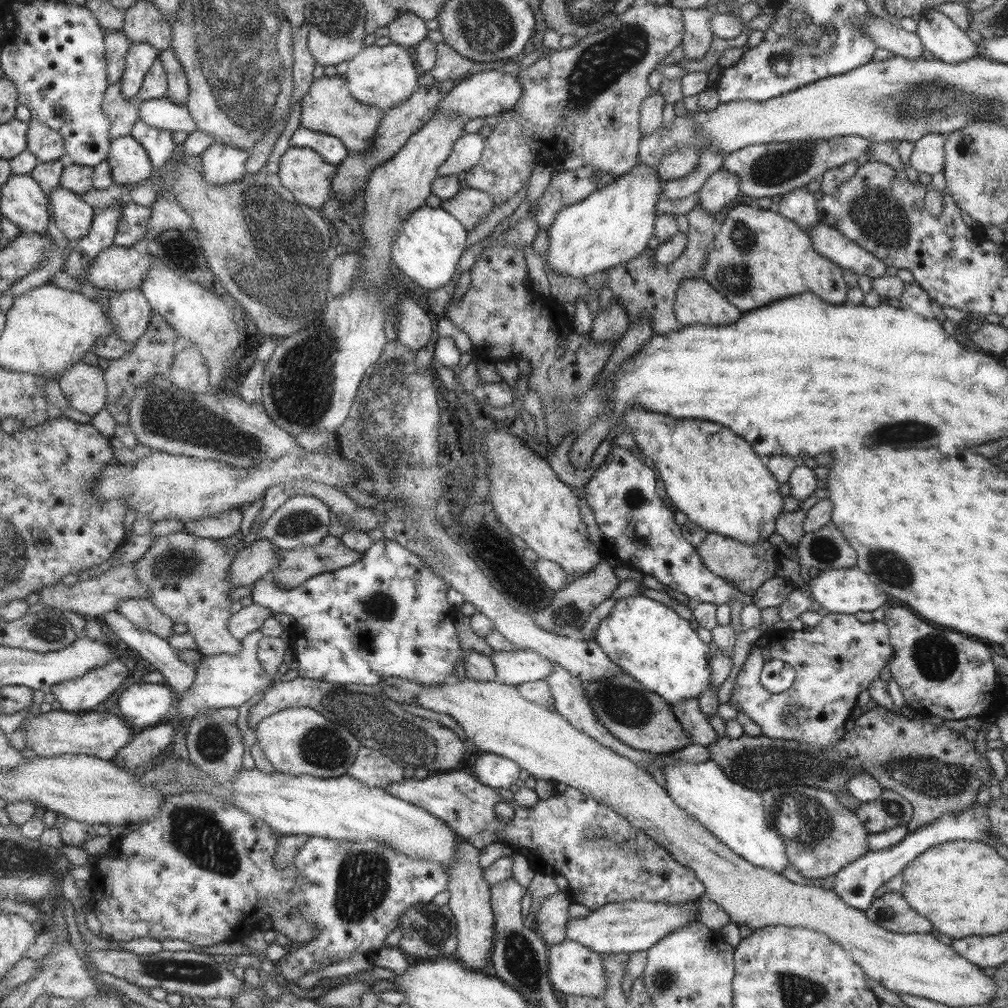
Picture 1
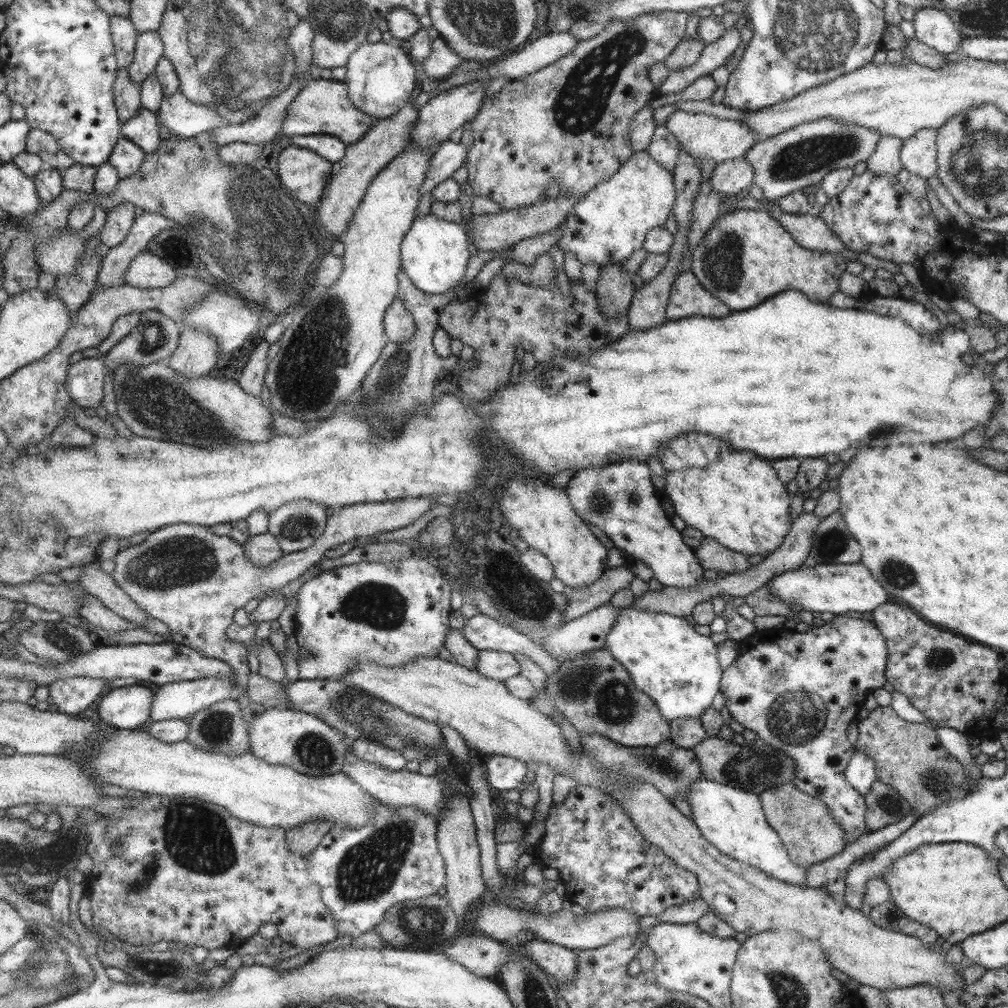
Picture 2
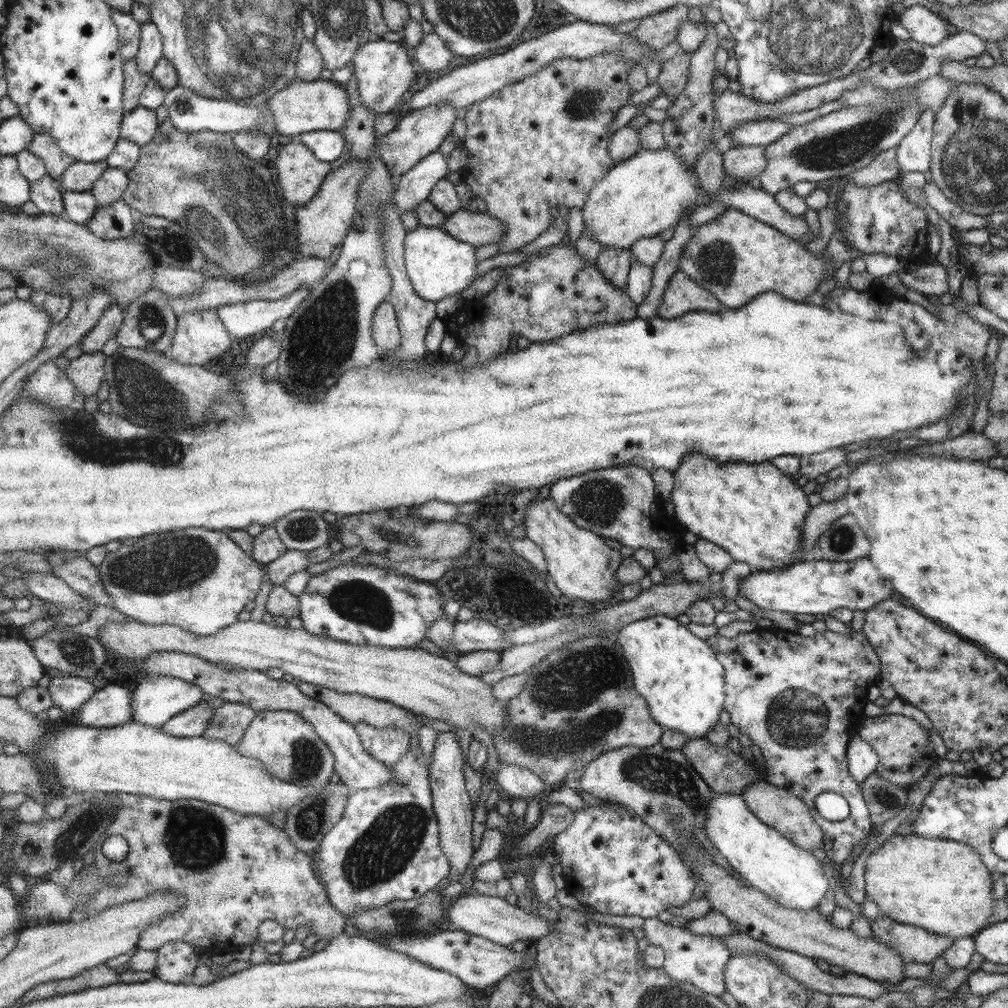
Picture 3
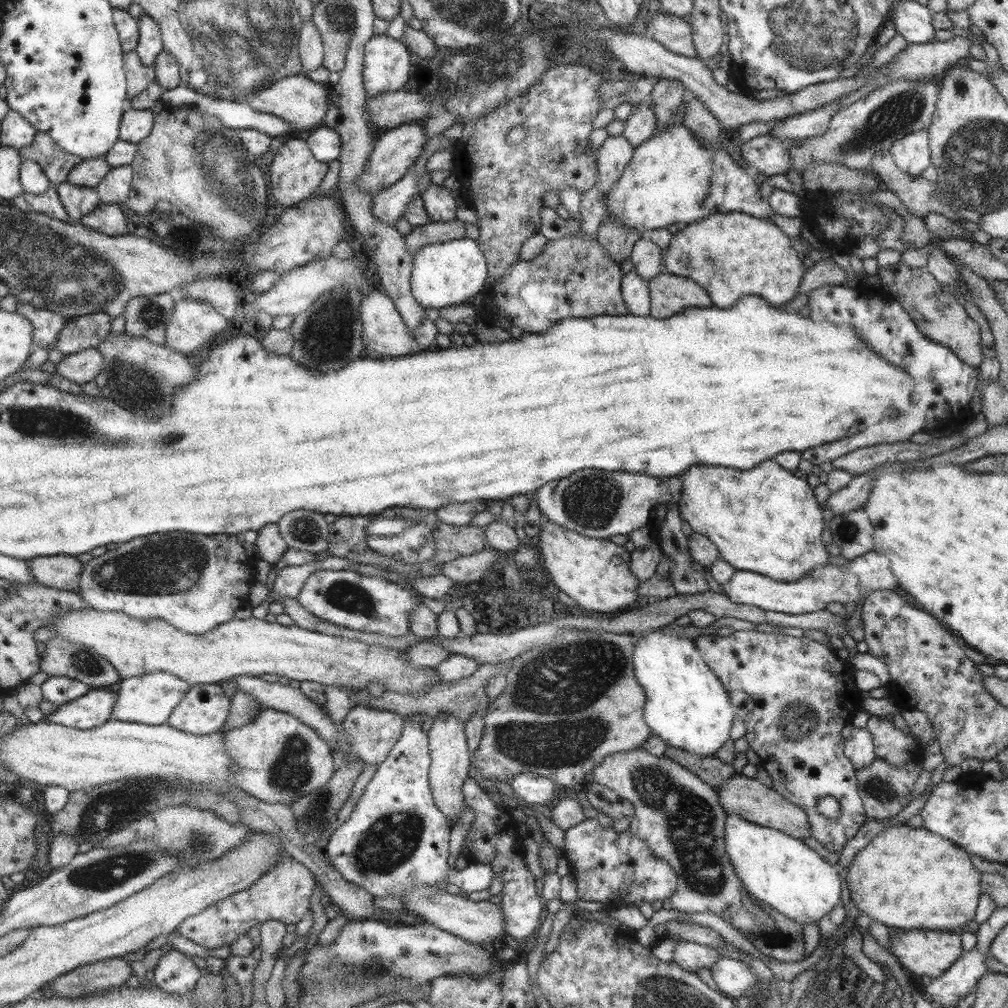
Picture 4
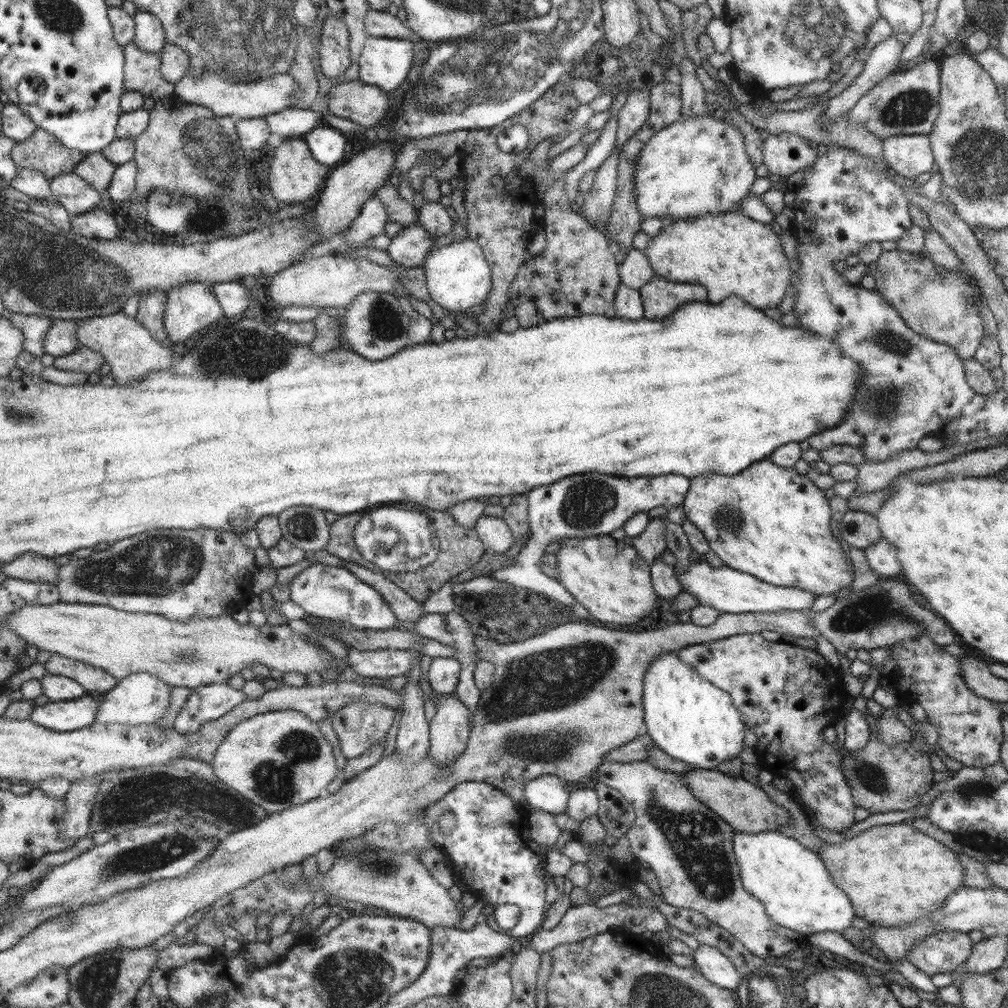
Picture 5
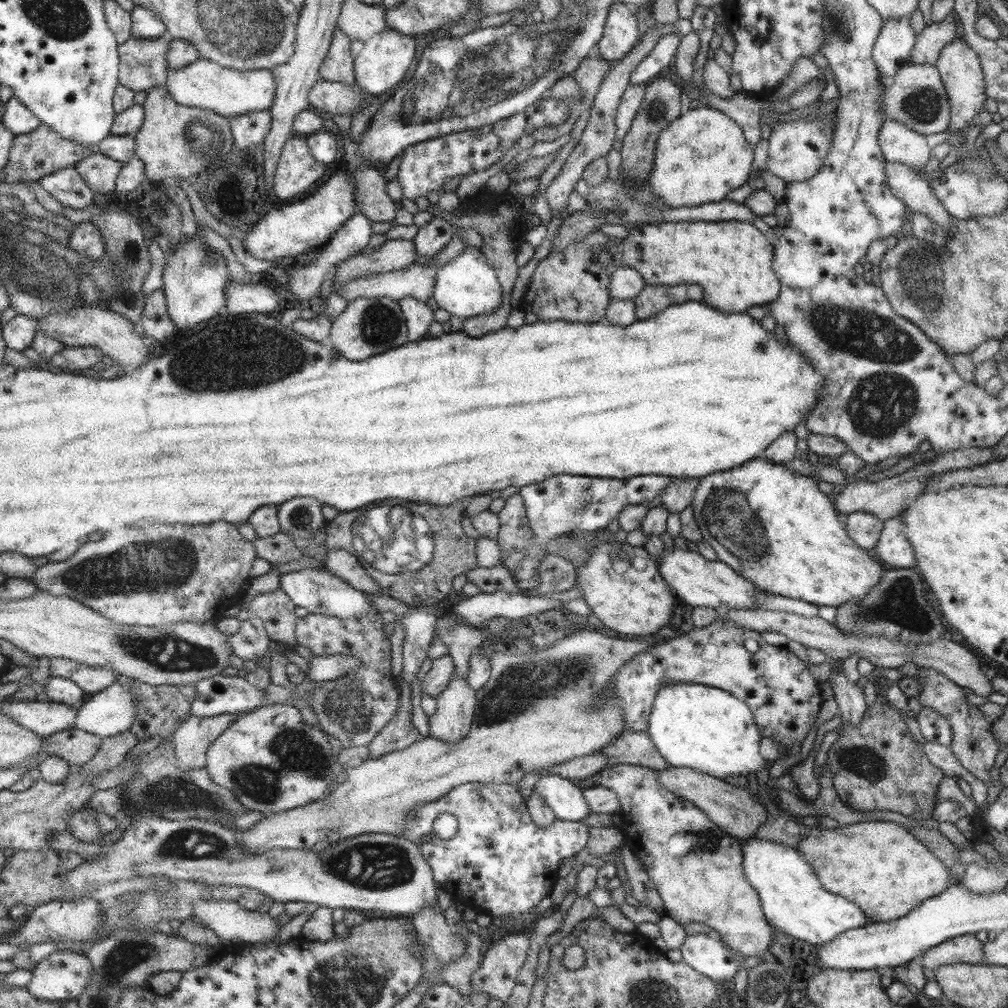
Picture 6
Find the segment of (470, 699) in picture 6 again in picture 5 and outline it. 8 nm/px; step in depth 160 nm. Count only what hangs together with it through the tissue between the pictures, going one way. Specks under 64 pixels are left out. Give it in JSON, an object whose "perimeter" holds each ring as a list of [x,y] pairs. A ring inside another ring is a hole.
{"perimeter":[[[453,693],[434,699],[435,714],[430,720],[428,754],[435,766],[451,766],[466,749],[469,709]]]}

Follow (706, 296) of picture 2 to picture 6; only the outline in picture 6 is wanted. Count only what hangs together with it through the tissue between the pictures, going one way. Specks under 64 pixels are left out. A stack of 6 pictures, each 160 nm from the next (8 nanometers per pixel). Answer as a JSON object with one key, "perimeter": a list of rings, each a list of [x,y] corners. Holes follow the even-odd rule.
{"perimeter":[[[651,286],[645,287],[633,298],[637,321],[650,319],[671,305],[679,305],[687,300],[701,300],[699,286]]]}

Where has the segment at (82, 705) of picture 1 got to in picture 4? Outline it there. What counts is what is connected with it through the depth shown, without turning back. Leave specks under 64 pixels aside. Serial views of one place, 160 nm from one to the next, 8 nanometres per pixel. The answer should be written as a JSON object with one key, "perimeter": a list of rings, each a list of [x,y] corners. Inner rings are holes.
{"perimeter":[[[65,676],[49,677],[41,686],[44,698],[58,707],[75,702],[93,690],[78,679]]]}

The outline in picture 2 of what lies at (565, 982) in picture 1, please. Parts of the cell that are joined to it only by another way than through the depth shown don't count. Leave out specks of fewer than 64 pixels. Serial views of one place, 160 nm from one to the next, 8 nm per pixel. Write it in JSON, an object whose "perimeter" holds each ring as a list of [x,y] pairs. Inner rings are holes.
{"perimeter":[[[529,937],[522,946],[530,958],[552,980],[561,982],[572,979],[576,956],[573,949]]]}

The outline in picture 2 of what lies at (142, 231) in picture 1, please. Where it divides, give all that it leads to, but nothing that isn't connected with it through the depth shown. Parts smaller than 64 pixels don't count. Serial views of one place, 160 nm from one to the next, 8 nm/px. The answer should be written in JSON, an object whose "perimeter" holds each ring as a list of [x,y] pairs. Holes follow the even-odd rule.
{"perimeter":[[[123,203],[115,206],[108,213],[105,226],[99,234],[102,246],[105,249],[119,246],[129,236],[133,223],[140,213],[133,203]]]}

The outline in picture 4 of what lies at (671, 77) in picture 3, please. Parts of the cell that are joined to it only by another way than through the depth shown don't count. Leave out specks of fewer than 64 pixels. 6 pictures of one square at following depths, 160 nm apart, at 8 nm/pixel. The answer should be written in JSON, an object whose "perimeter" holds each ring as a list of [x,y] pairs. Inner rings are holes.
{"perimeter":[[[669,78],[653,80],[649,98],[657,130],[663,130],[664,126],[676,116],[686,94],[687,91],[682,82]]]}

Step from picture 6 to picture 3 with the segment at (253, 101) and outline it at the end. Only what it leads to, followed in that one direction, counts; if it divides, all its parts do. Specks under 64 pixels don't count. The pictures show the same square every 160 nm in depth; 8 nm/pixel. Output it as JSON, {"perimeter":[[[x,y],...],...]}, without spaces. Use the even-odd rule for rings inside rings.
{"perimeter":[[[294,79],[285,89],[278,90],[265,102],[272,116],[274,131],[283,136],[295,136],[317,130],[341,131],[348,117],[348,100],[345,88],[333,81],[317,79],[303,82]]]}

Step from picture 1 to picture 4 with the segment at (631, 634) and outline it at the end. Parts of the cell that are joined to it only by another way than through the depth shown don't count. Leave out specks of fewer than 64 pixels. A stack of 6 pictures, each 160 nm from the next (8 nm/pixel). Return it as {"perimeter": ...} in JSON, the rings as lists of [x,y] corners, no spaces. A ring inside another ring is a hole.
{"perimeter":[[[669,624],[649,635],[639,635],[635,641],[632,665],[635,678],[645,692],[646,703],[642,713],[645,715],[646,725],[655,736],[658,736],[667,747],[681,749],[697,757],[713,757],[721,744],[729,740],[729,730],[733,722],[730,698],[719,679],[707,667],[705,661],[695,651],[691,640],[677,631],[675,624]]]}

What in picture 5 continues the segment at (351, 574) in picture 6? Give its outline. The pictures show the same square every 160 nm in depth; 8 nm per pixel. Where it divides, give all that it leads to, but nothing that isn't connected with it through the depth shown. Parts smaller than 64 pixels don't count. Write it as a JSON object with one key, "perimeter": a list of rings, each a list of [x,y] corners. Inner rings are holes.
{"perimeter":[[[341,560],[341,564],[343,564],[345,569],[351,571],[351,574],[357,575],[359,579],[369,586],[373,586],[382,595],[382,599],[394,612],[396,621],[399,624],[401,622],[415,624],[421,616],[425,616],[419,602],[413,600],[406,592],[403,592],[383,575],[373,573],[373,571],[357,565],[351,560]]]}

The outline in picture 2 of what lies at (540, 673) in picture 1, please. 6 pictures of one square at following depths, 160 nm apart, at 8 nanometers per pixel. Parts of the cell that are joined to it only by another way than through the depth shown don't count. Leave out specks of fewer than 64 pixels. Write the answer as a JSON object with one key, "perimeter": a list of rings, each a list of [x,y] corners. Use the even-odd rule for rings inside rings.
{"perimeter":[[[479,650],[475,670],[483,677],[503,682],[511,676],[519,675],[519,664],[510,653]]]}

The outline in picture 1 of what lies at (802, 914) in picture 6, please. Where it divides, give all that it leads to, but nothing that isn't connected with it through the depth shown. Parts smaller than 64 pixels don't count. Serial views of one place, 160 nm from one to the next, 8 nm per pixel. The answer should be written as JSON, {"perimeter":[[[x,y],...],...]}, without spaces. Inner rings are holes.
{"perimeter":[[[711,760],[699,764],[673,761],[663,769],[663,774],[666,781],[663,788],[675,804],[686,814],[698,819],[703,827],[716,839],[726,843],[736,855],[753,866],[766,868],[778,875],[789,865],[784,837],[769,830],[765,824],[762,796],[727,778],[719,764]]]}

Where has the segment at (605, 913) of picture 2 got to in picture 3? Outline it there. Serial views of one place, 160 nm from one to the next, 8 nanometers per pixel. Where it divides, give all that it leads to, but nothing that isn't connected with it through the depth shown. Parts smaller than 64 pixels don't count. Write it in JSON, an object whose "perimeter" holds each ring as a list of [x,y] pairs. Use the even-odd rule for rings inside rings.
{"perimeter":[[[472,892],[457,897],[445,912],[447,912],[450,930],[465,931],[467,934],[486,938],[489,942],[498,943],[501,946],[509,946],[515,940],[537,940],[552,929],[552,924],[548,925],[536,912],[529,913],[516,905],[510,906],[505,900],[496,896],[482,896]]]}

